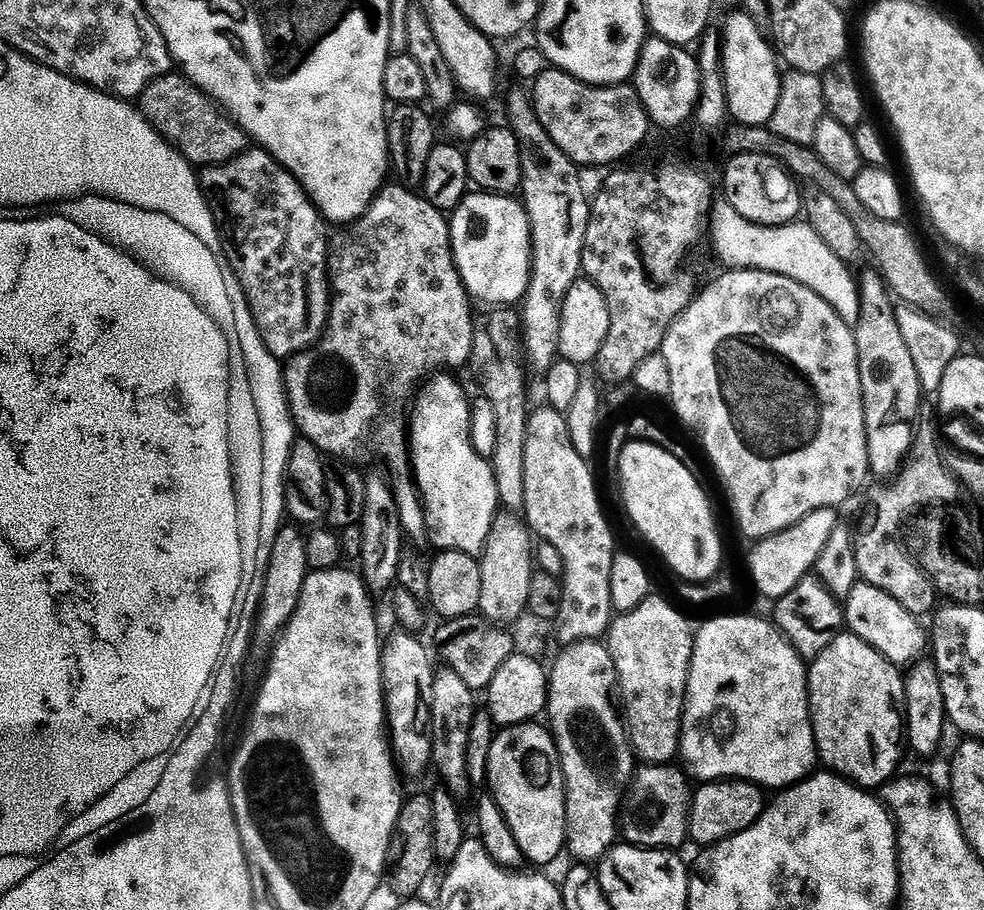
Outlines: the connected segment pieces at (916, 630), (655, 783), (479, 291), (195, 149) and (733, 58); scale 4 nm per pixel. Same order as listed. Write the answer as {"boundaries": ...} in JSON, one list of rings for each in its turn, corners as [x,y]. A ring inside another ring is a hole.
{"boundaries":[[[[863,580],[857,581],[848,591],[844,605],[845,621],[851,635],[874,646],[893,664],[910,666],[927,653],[930,638],[927,629],[921,625],[921,619],[910,614],[896,598],[891,598],[884,590],[870,586]]],[[[676,766],[641,767],[635,773],[630,796],[640,803],[641,810],[648,815],[648,825],[640,832],[639,847],[680,850],[684,843],[689,843],[694,788],[693,785],[688,785],[687,778],[676,769]]],[[[483,190],[475,194],[465,196],[450,216],[452,256],[456,260],[456,268],[473,301],[481,300],[487,306],[519,305],[532,280],[532,223],[528,220],[527,207],[511,195],[493,195]]],[[[183,74],[160,76],[139,97],[138,104],[145,120],[149,120],[160,131],[161,136],[193,166],[228,164],[249,151],[248,133],[212,97]]],[[[743,10],[737,12],[727,20],[722,31],[722,71],[728,113],[741,127],[767,127],[781,98],[783,77],[782,70],[778,68],[780,60],[771,41],[764,39],[759,21]]]]}

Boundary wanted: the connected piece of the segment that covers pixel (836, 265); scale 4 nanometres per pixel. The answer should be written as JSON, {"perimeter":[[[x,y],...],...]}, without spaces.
{"perimeter":[[[720,198],[715,201],[710,217],[710,244],[711,240],[716,247],[716,256],[725,264],[723,266],[725,269],[753,268],[756,272],[773,272],[786,278],[794,278],[794,282],[802,282],[802,286],[814,290],[818,298],[826,301],[840,315],[842,322],[853,326],[860,323],[860,286],[857,277],[855,275],[852,277],[853,269],[841,261],[825,242],[822,242],[807,222],[783,224],[777,228],[762,226],[742,218],[742,214],[734,210],[734,206],[730,206],[727,200]]]}

